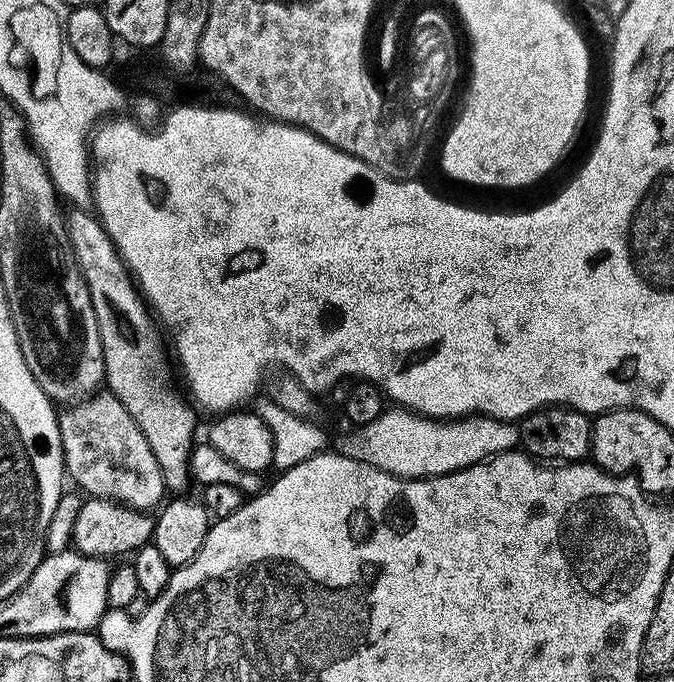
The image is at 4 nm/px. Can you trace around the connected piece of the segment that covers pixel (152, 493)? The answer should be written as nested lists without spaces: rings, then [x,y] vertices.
[[[100,390],[91,398],[81,399],[59,413],[60,437],[64,451],[64,471],[77,484],[77,489],[85,488],[89,497],[98,500],[113,501],[125,509],[147,513],[148,508],[159,509],[166,500],[164,475],[158,466],[158,458],[154,458],[154,450],[150,450],[150,442],[146,442],[146,434],[134,422],[134,418],[118,402],[118,398],[107,390]]]

